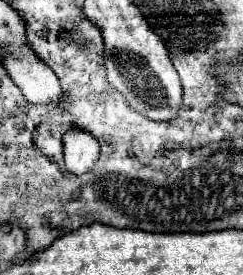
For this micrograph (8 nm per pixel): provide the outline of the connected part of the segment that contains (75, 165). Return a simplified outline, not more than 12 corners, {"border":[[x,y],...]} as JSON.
{"border":[[85,129],[65,131],[65,167],[83,175],[95,167],[99,139]]}

